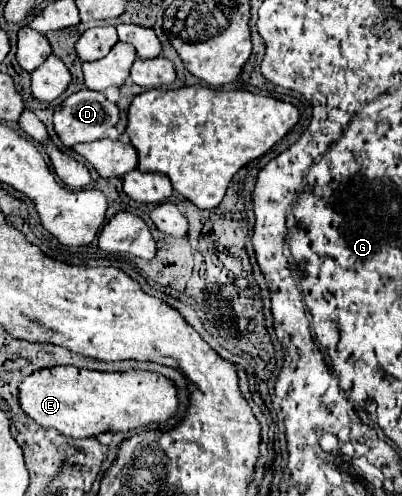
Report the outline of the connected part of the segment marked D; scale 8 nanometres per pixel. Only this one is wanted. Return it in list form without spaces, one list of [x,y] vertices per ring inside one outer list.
[[[83,88],[75,94],[71,94],[57,110],[55,110],[55,118],[53,118],[53,124],[55,124],[55,132],[57,136],[61,138],[61,142],[71,148],[73,144],[79,144],[79,142],[93,142],[93,140],[99,140],[105,136],[105,132],[109,128],[113,128],[115,124],[119,122],[119,108],[115,104],[111,104],[105,94],[99,94],[95,90],[89,90],[89,88]]]

